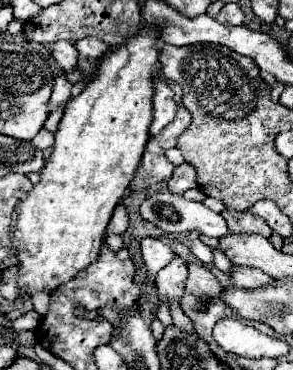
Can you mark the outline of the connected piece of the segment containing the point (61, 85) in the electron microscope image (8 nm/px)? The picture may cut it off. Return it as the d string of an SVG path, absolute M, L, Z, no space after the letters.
M60 75L60 77L56 77L56 81L54 81L54 91L52 91L52 97L50 97L50 107L48 107L48 111L52 113L52 111L56 111L60 105L64 105L70 97L72 97L72 85L64 79L64 75Z

